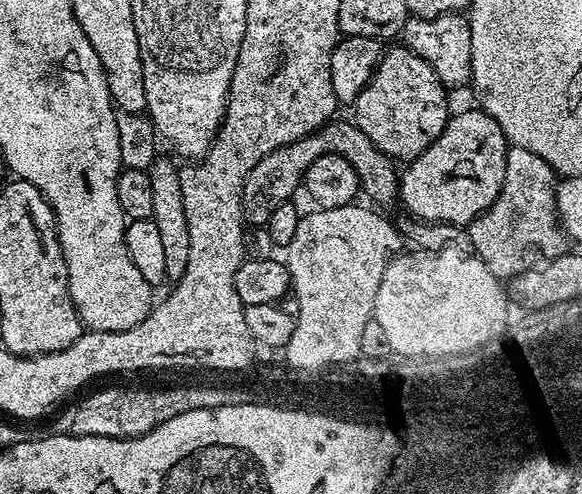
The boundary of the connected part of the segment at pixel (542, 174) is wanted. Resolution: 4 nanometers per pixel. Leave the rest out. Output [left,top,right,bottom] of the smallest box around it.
[466,147,566,282]

